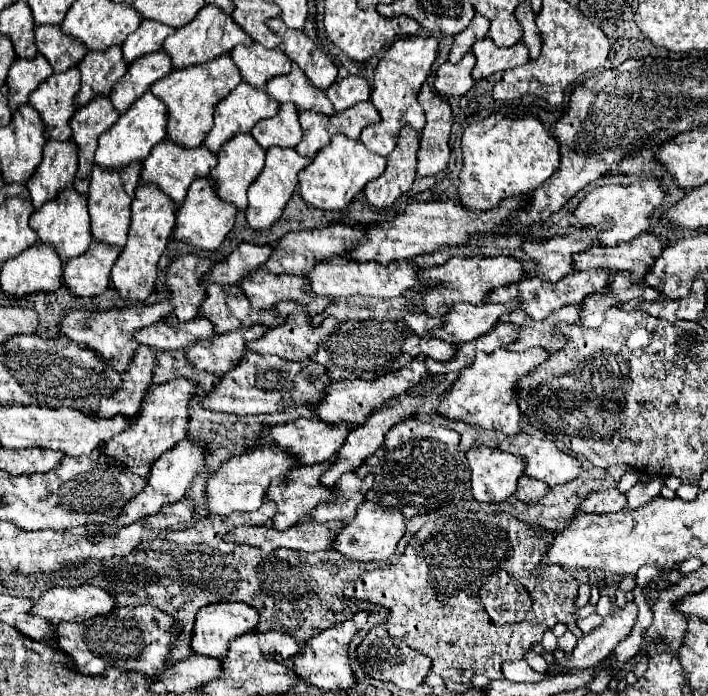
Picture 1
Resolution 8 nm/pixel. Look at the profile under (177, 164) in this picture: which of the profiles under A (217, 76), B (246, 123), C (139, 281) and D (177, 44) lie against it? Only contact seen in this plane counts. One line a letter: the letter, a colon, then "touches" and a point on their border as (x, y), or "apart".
A: touches (183, 144)
B: touches (209, 148)
C: touches (161, 191)
D: apart

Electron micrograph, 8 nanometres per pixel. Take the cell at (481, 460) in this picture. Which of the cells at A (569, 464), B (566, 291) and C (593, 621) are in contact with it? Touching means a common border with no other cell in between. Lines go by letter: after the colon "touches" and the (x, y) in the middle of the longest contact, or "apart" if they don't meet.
A: touches (514, 456)
B: apart
C: apart

